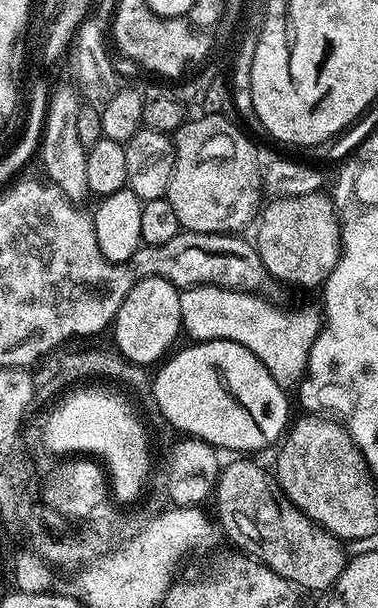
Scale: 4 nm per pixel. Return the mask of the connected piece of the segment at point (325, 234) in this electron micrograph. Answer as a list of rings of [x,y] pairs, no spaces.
[[[318,191],[311,195],[281,197],[272,200],[260,210],[255,246],[261,256],[263,267],[270,278],[286,281],[289,285],[302,285],[305,289],[324,286],[325,280],[335,271],[341,258],[341,224],[337,221],[337,209],[328,196]]]

